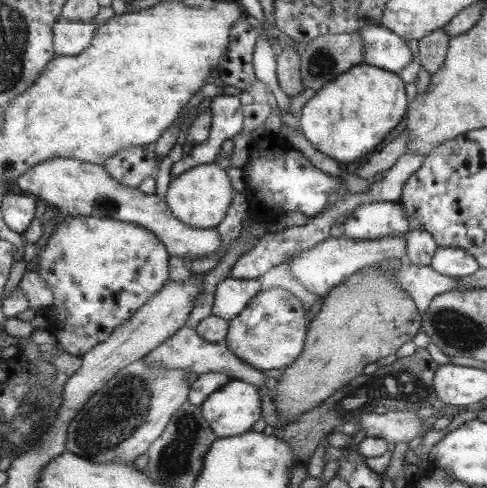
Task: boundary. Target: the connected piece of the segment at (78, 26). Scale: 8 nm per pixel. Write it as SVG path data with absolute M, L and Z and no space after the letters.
M61 16L53 29L54 50L57 56L74 56L83 53L91 44L97 30L97 19L89 23L69 21Z

